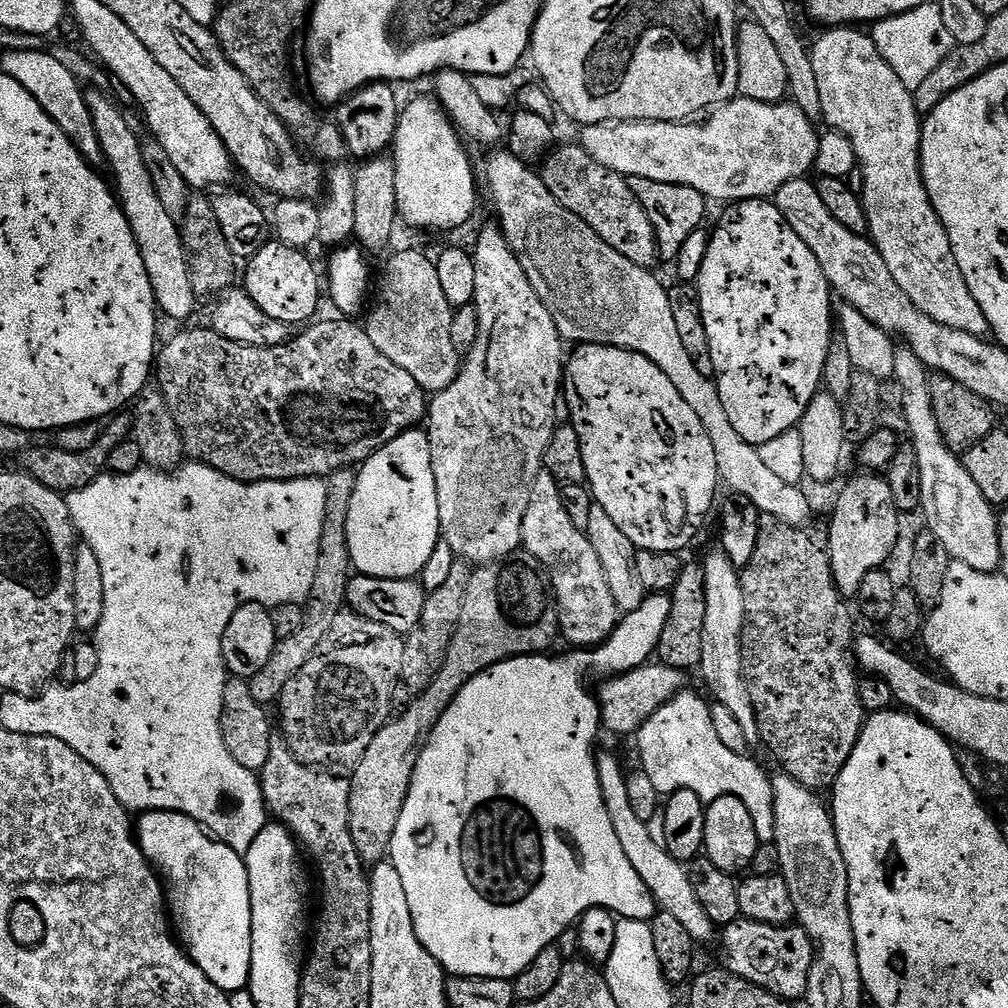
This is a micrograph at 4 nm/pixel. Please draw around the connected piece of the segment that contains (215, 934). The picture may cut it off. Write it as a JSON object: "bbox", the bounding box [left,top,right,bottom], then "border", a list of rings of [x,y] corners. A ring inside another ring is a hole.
{"bbox":[134,812,252,994],"border":[[[145,812],[135,821],[134,835],[166,889],[166,908],[188,957],[222,991],[231,994],[247,989],[252,911],[244,857],[181,812]]]}

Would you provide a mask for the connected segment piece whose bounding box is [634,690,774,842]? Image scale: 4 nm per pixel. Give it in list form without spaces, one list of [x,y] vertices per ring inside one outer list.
[[[685,690],[670,702],[666,702],[635,733],[634,741],[640,747],[639,767],[650,774],[650,782],[658,786],[661,794],[671,794],[682,790],[694,790],[698,798],[711,802],[723,796],[733,796],[750,810],[754,818],[756,833],[761,842],[774,837],[774,802],[772,801],[772,781],[769,773],[764,773],[747,755],[729,750],[718,739],[714,730],[714,718],[709,701],[696,692]]]

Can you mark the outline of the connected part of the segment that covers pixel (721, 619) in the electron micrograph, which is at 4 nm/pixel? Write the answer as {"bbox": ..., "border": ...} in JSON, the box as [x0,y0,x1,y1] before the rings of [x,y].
{"bbox":[699,550,761,746],"border":[[[715,550],[702,560],[704,569],[704,586],[706,596],[706,626],[702,630],[702,662],[699,675],[704,675],[708,688],[712,691],[711,699],[715,703],[726,706],[738,726],[742,726],[742,734],[750,746],[761,743],[760,727],[756,721],[756,711],[750,702],[748,684],[744,680],[742,666],[742,634],[744,633],[744,615],[746,602],[740,585],[740,572],[726,558],[723,550]]]}

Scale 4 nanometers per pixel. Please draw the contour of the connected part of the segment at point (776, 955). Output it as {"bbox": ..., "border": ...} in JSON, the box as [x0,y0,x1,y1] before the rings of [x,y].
{"bbox":[723,918,814,1001],"border":[[[743,918],[733,924],[723,925],[724,964],[734,975],[765,988],[770,994],[782,1000],[803,1001],[808,995],[808,974],[812,965],[814,949],[812,941],[799,926],[763,924]]]}

